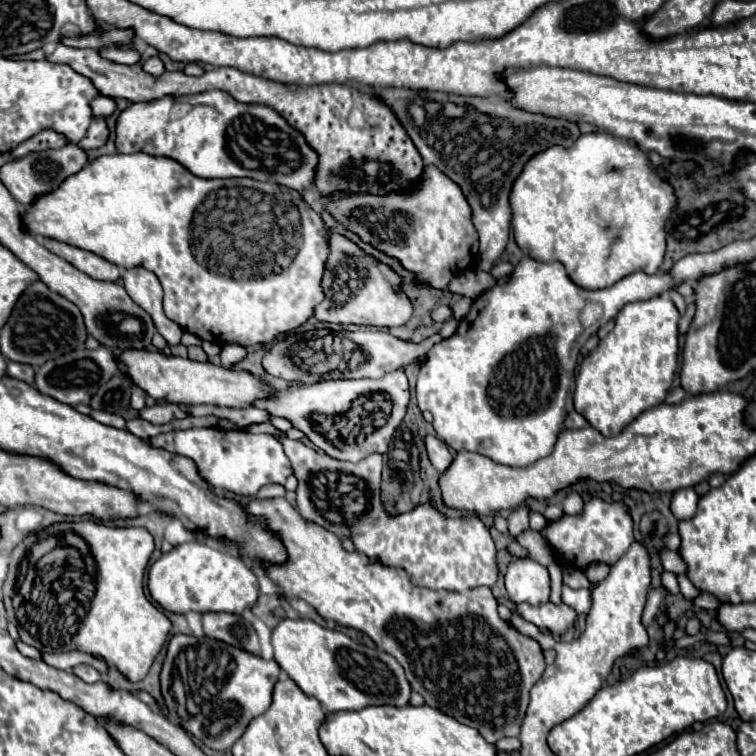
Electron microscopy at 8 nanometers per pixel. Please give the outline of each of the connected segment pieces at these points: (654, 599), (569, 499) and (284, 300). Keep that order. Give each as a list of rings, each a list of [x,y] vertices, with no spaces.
[[[659,586],[650,590],[647,594],[646,605],[642,613],[642,623],[647,627],[655,619],[662,601],[668,595],[667,590],[663,586]]]
[[[566,493],[564,501],[562,501],[562,509],[566,515],[574,515],[574,513],[580,513],[582,511],[582,497],[578,493]]]
[[[114,153],[114,155],[98,157],[96,161],[86,165],[86,169],[82,169],[82,173],[68,177],[54,193],[46,193],[46,195],[38,197],[38,201],[34,201],[34,205],[24,213],[24,225],[34,235],[54,237],[68,245],[86,249],[90,253],[104,257],[106,261],[110,261],[118,267],[144,267],[148,271],[152,271],[160,279],[162,289],[164,289],[166,317],[176,321],[184,331],[194,333],[196,337],[200,337],[204,341],[212,341],[216,345],[236,343],[242,347],[250,347],[250,345],[270,343],[276,339],[276,335],[294,331],[300,325],[304,325],[308,321],[308,317],[312,315],[314,305],[318,305],[322,301],[320,281],[322,281],[322,273],[324,273],[324,265],[326,265],[326,257],[328,257],[328,229],[322,223],[320,215],[304,203],[304,199],[298,191],[286,189],[276,183],[264,183],[264,181],[256,181],[256,179],[248,179],[248,177],[244,177],[244,179],[202,179],[202,177],[192,175],[184,165],[180,165],[178,161],[174,161],[170,157],[154,157],[154,155],[146,155],[146,153],[130,153],[130,155]]]

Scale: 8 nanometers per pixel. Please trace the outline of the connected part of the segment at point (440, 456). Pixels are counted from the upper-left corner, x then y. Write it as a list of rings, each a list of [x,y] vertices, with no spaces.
[[[426,437],[426,449],[428,449],[428,455],[430,455],[430,461],[432,465],[440,471],[440,473],[446,473],[446,469],[452,465],[454,461],[454,455],[450,453],[448,445],[444,441],[440,441],[438,437]]]

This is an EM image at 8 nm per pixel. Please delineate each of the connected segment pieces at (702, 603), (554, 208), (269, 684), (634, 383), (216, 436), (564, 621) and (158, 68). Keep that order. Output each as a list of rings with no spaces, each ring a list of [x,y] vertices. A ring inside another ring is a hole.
[[[700,593],[700,597],[694,601],[694,605],[702,607],[702,609],[718,609],[720,601],[714,595],[710,595],[710,593]]]
[[[596,131],[596,133],[582,133],[572,147],[564,147],[564,145],[554,145],[554,147],[548,147],[536,155],[532,155],[522,173],[516,177],[512,189],[510,189],[510,209],[512,209],[512,229],[514,229],[514,241],[516,245],[522,249],[524,255],[528,255],[530,259],[536,259],[536,261],[560,261],[564,267],[566,267],[566,273],[568,277],[580,285],[582,289],[604,289],[604,287],[610,287],[614,285],[616,281],[620,281],[622,277],[630,275],[630,273],[636,273],[636,271],[644,271],[644,273],[656,273],[658,267],[662,265],[664,261],[664,255],[666,255],[666,231],[664,231],[664,225],[666,225],[666,219],[670,217],[670,213],[676,209],[676,195],[674,195],[674,187],[656,173],[656,169],[652,167],[648,155],[630,145],[628,141],[622,141],[618,137],[612,137],[610,133],[606,131]]]
[[[174,635],[168,643],[160,677],[162,693],[170,697],[170,707],[174,707],[178,723],[210,749],[228,749],[242,737],[248,723],[270,707],[278,675],[280,665],[274,659],[266,661],[254,653],[208,637]],[[174,693],[182,693],[182,697],[174,697]]]
[[[668,297],[626,303],[614,319],[614,329],[584,357],[576,377],[574,409],[604,437],[618,435],[638,413],[660,405],[678,367],[680,313]]]
[[[200,427],[150,437],[150,445],[190,457],[198,465],[202,477],[210,483],[210,487],[226,489],[238,495],[256,495],[260,487],[270,483],[284,485],[288,475],[292,475],[292,467],[282,449],[282,443],[274,435],[252,435],[234,429],[222,431],[216,427]]]
[[[544,603],[538,607],[532,605],[518,605],[516,607],[518,615],[522,615],[526,621],[534,623],[540,629],[550,629],[552,635],[562,635],[566,633],[574,621],[576,621],[576,613],[574,609],[570,609],[568,605],[554,605],[554,603]]]
[[[150,57],[148,61],[144,61],[142,69],[144,69],[146,73],[154,75],[154,77],[158,77],[158,75],[162,75],[162,73],[166,71],[166,69],[164,69],[164,63],[160,61],[160,57]]]

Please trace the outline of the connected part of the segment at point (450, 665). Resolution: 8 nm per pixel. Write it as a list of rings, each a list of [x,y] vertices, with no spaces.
[[[284,497],[262,499],[262,501],[260,501],[260,499],[252,499],[252,501],[248,503],[248,509],[250,509],[250,513],[260,515],[260,517],[266,521],[266,525],[270,525],[270,529],[274,529],[274,533],[278,533],[278,535],[282,537],[282,541],[284,541],[284,545],[286,545],[286,549],[288,549],[288,553],[290,553],[286,565],[264,565],[264,571],[270,575],[270,579],[274,579],[274,581],[284,589],[284,597],[298,597],[298,599],[304,599],[304,601],[308,601],[310,605],[314,605],[316,611],[318,611],[326,621],[334,621],[334,623],[338,623],[338,625],[354,627],[354,629],[366,633],[366,635],[376,643],[378,649],[384,649],[386,653],[390,653],[392,657],[396,657],[396,661],[404,667],[406,677],[408,677],[412,689],[424,697],[426,705],[436,707],[436,709],[440,709],[442,713],[454,717],[456,721],[460,721],[460,723],[464,723],[464,725],[470,725],[470,727],[478,729],[490,743],[496,743],[496,741],[500,741],[502,737],[516,737],[516,735],[518,735],[520,723],[522,723],[524,713],[526,713],[526,707],[528,707],[528,693],[530,693],[530,687],[540,679],[540,675],[544,673],[544,665],[546,665],[546,663],[544,663],[544,655],[542,655],[540,643],[538,643],[536,639],[518,633],[510,623],[506,623],[506,621],[500,619],[500,615],[498,615],[498,611],[496,611],[496,599],[494,599],[494,595],[492,595],[492,591],[490,591],[488,587],[478,587],[478,589],[472,589],[472,591],[466,591],[466,593],[452,593],[452,591],[444,591],[444,589],[442,589],[442,591],[430,591],[430,589],[424,589],[424,587],[416,587],[416,585],[412,585],[412,581],[406,577],[406,573],[404,573],[402,569],[386,569],[386,565],[368,565],[368,561],[366,561],[366,557],[362,557],[362,553],[358,553],[358,551],[352,551],[352,553],[344,551],[340,539],[338,539],[334,533],[322,529],[322,527],[316,525],[316,523],[304,521],[304,519],[300,517],[300,513],[298,513]]]

